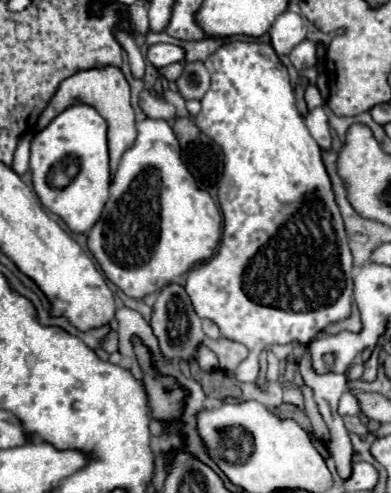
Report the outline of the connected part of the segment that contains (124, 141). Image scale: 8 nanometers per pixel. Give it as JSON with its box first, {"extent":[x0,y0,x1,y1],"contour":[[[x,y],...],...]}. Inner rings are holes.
{"extent":[36,67,136,177],"contour":[[[104,67],[104,69],[92,69],[92,71],[80,71],[72,77],[68,77],[56,91],[56,95],[52,97],[52,103],[44,109],[44,113],[40,115],[38,123],[36,123],[36,131],[42,131],[44,127],[48,127],[48,123],[60,115],[62,111],[66,111],[70,105],[76,103],[84,103],[94,107],[106,121],[108,125],[108,153],[110,153],[110,175],[114,177],[116,167],[120,157],[124,155],[126,149],[130,149],[136,141],[136,123],[134,123],[134,111],[130,107],[130,85],[126,83],[122,71],[118,67]]]}

